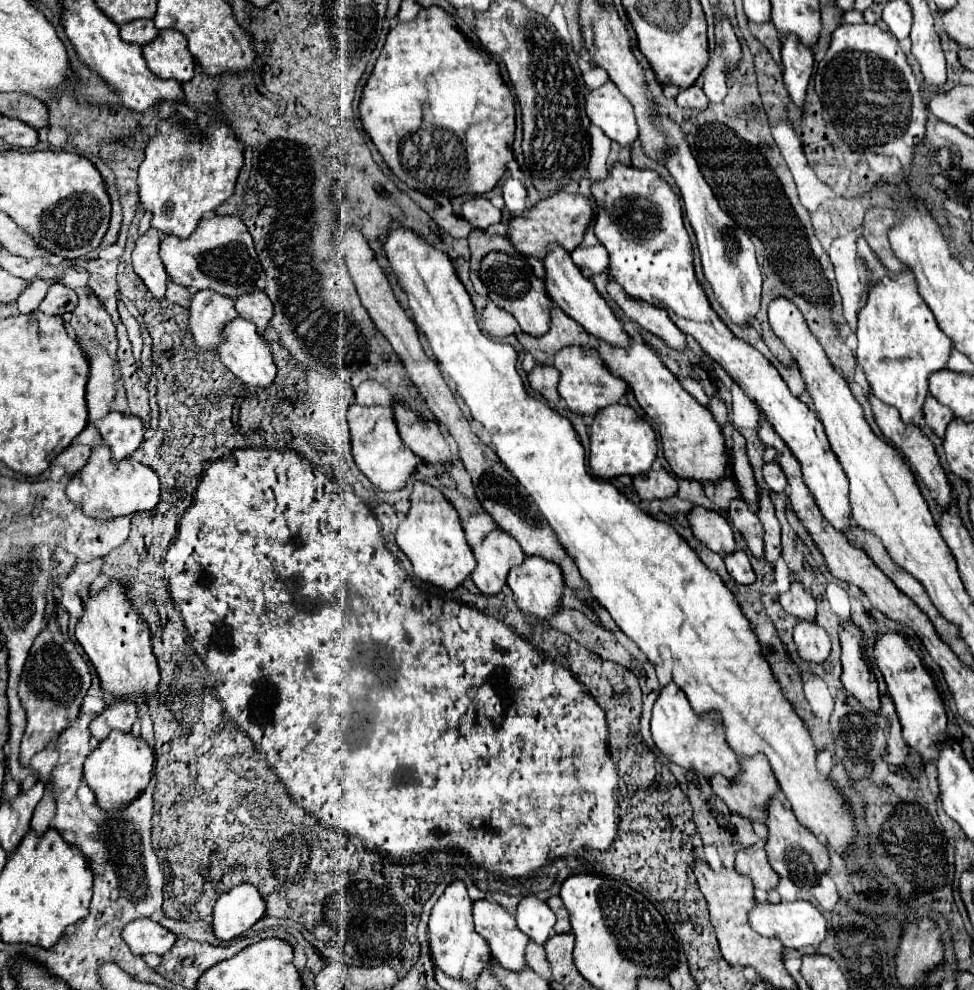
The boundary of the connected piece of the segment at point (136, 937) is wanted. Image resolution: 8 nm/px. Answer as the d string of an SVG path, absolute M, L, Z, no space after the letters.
M149 917L133 919L131 923L127 923L127 927L123 927L121 931L121 937L135 955L145 955L145 953L163 955L177 941L177 937L171 931L151 921Z

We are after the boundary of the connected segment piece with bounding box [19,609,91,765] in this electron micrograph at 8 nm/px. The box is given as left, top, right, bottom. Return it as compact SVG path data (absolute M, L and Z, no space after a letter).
M57 609L49 619L47 627L35 637L35 643L29 651L21 683L19 683L19 699L27 711L27 729L21 741L21 763L29 765L31 757L45 749L51 739L61 735L79 715L83 697L91 687L91 673L83 657L77 653L75 643L67 633L69 615L63 609Z

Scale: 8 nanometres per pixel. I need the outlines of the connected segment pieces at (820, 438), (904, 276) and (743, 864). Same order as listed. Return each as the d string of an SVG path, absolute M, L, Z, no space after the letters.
M615 163L605 179L591 181L595 209L595 235L609 251L609 273L627 295L665 307L673 323L691 335L701 349L741 387L741 391L763 411L777 435L787 443L803 467L803 481L815 495L821 513L837 531L851 527L851 507L847 499L849 481L841 463L835 459L823 423L799 397L791 395L779 371L751 345L735 337L723 319L713 311L703 287L695 277L693 247L683 225L679 195L651 169L637 169Z
M911 271L883 277L871 285L867 303L857 317L857 363L863 367L869 387L883 403L897 407L905 423L913 423L927 395L927 377L947 365L951 339L939 331L931 309L919 299Z
M749 847L739 851L735 857L735 869L747 875L759 891L769 891L779 883L779 875L771 871L771 865L767 863L767 855L763 849Z

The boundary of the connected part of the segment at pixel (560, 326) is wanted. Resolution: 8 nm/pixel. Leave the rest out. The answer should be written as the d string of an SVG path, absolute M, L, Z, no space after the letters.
M553 307L551 311L551 329L543 337L531 337L527 333L517 335L521 347L533 355L533 359L539 365L551 365L553 357L563 349L571 345L587 345L591 343L587 331L579 327L569 315L565 315L559 307Z

